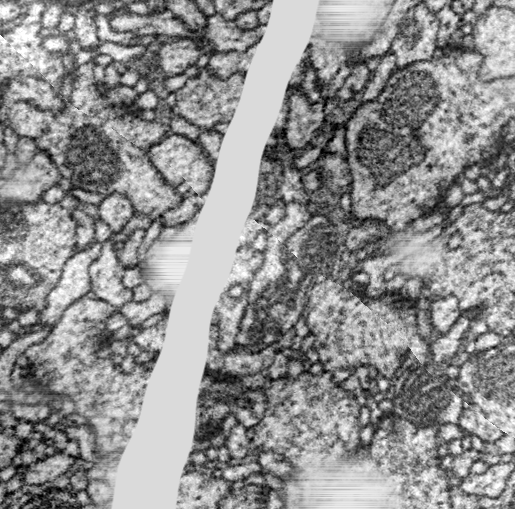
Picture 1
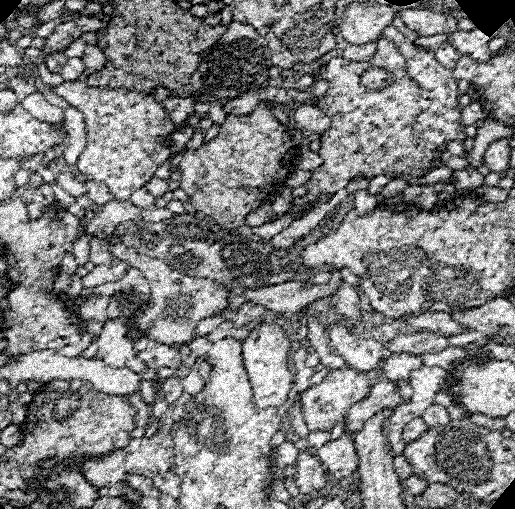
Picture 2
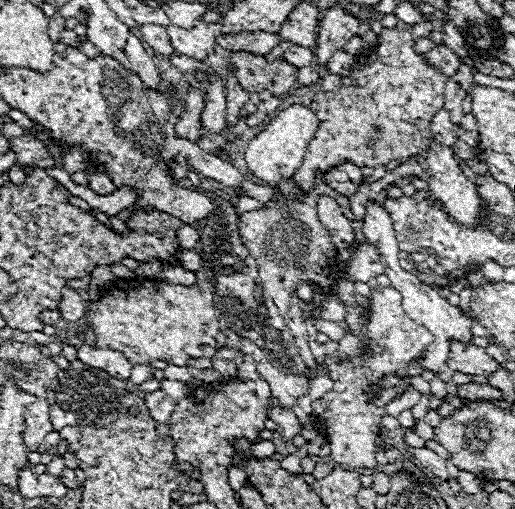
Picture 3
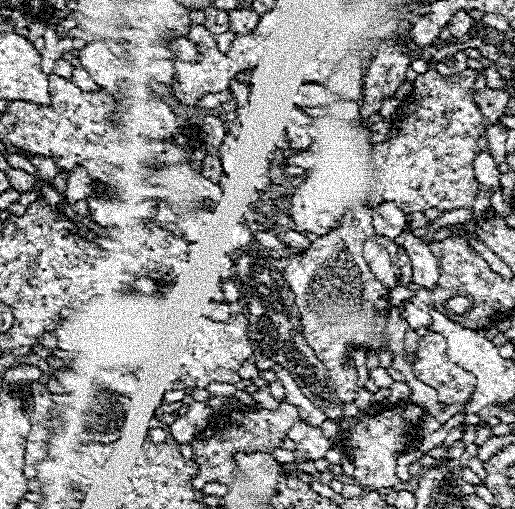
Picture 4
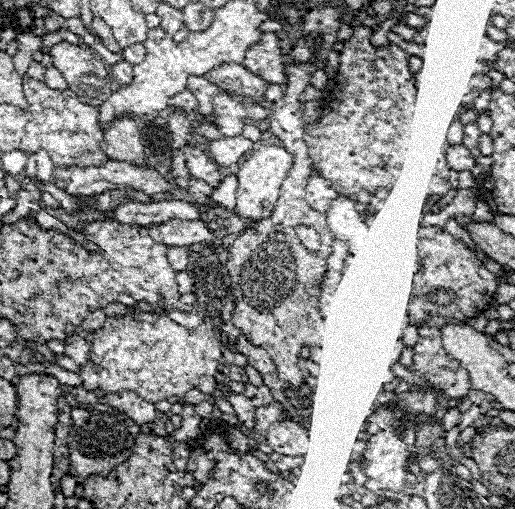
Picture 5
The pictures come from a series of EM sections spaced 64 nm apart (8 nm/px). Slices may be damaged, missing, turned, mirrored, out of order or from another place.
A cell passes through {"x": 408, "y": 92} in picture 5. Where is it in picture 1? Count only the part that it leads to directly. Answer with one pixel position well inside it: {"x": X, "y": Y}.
{"x": 90, "y": 141}

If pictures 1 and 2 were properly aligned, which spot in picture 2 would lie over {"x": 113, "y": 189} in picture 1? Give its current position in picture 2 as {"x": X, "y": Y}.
{"x": 202, "y": 389}

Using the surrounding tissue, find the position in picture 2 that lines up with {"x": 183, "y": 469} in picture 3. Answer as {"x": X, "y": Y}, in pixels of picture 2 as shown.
{"x": 115, "y": 82}

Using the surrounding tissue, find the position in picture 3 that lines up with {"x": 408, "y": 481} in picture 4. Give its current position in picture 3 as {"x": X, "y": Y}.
{"x": 383, "y": 462}

